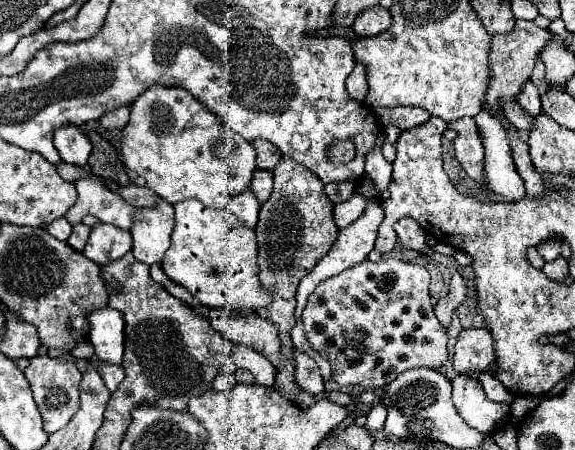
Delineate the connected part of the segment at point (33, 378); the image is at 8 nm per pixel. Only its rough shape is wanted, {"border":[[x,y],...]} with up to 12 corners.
{"border":[[37,355],[25,369],[43,429],[79,409],[73,359]]}

